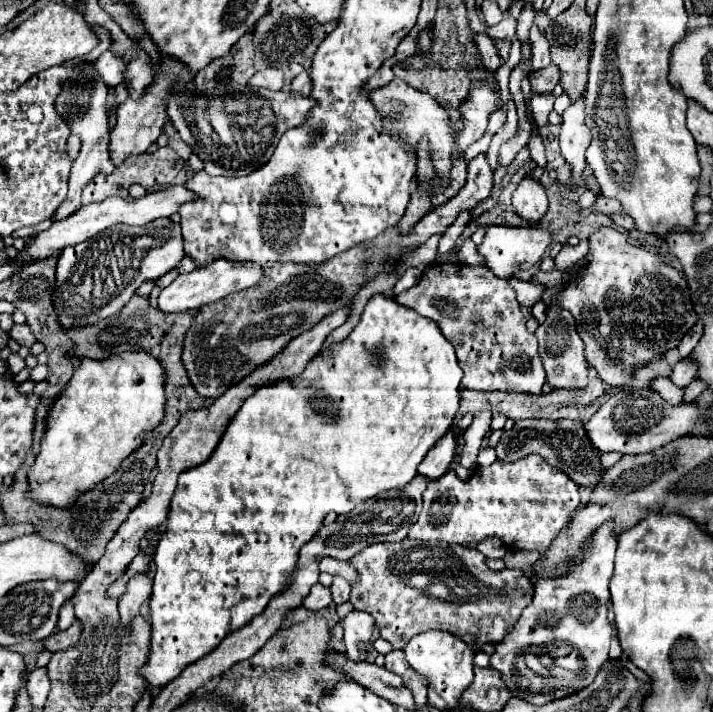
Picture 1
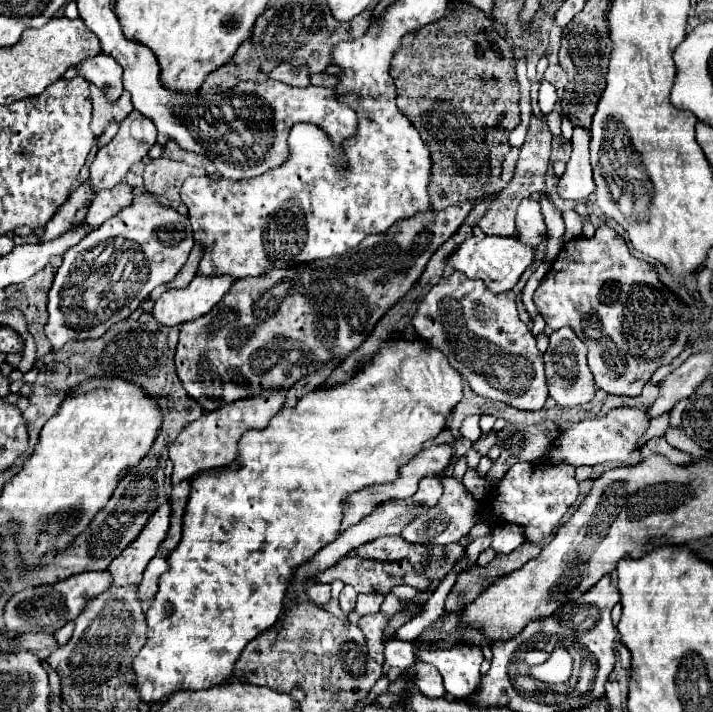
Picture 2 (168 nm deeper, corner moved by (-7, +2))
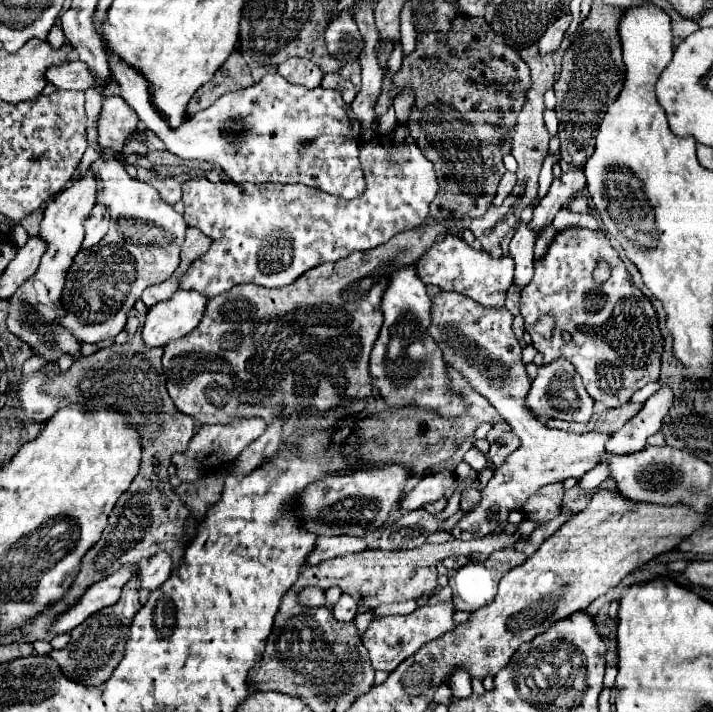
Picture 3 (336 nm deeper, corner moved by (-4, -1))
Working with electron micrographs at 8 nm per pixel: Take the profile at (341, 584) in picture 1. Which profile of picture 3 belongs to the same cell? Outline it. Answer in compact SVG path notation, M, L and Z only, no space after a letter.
M342 595L340 601L332 607L332 613L334 613L334 619L340 621L340 623L352 623L354 617L356 617L356 611L358 611L358 603L350 597L350 595Z

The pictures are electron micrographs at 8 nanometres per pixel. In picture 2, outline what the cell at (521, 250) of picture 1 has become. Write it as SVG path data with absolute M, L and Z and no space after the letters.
M485 236L483 240L465 240L449 258L449 264L467 278L481 278L493 292L511 290L521 274L535 262L535 248L525 246L517 236Z

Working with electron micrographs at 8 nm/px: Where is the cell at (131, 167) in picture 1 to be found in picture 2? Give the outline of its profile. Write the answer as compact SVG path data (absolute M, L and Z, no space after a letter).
M123 182L109 190L99 190L93 202L89 204L85 220L91 228L99 228L101 222L105 222L107 218L115 216L119 210L129 206L131 200L133 200L133 186L123 184Z

